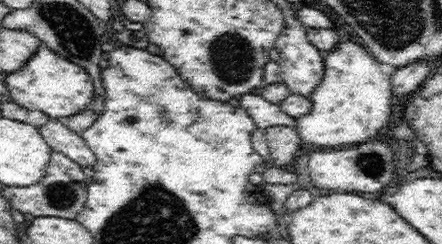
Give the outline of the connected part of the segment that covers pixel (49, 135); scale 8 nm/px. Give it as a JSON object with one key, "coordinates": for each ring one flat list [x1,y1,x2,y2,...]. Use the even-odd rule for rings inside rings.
{"coordinates":[[50,117,38,130,53,151,63,153,82,167,92,167,95,164,96,156,82,136,70,130,61,120]]}

